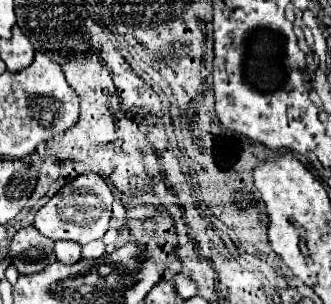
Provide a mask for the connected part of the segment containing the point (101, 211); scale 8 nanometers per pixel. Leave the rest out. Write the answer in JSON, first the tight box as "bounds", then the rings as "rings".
{"bounds":[34,172,114,244],"rings":[[[84,172],[76,176],[72,182],[60,188],[38,212],[34,218],[34,226],[50,240],[74,240],[80,244],[88,244],[96,238],[102,238],[108,230],[108,222],[112,216],[114,194],[108,182],[96,172]]]}

